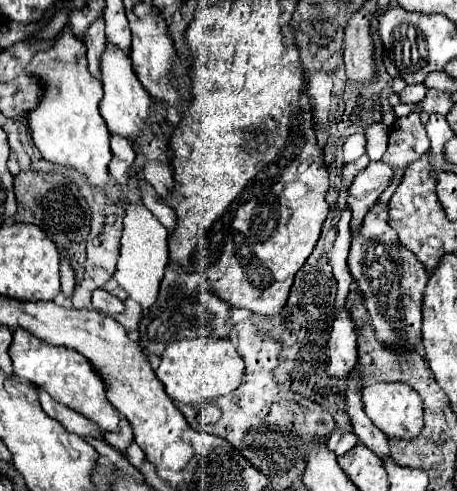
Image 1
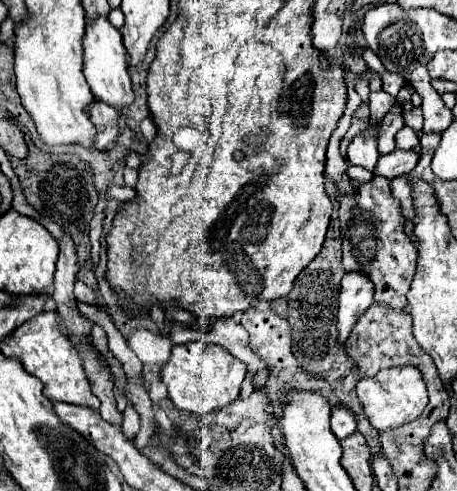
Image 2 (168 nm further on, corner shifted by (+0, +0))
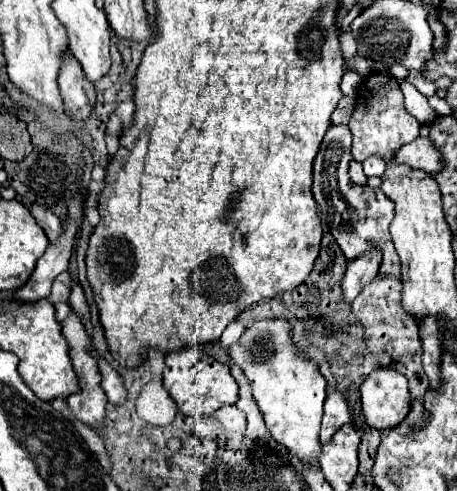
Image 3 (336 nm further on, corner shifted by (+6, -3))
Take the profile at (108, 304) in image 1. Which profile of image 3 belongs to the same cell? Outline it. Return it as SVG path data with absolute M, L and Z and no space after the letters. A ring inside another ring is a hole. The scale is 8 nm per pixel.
M63 272L55 278L53 290L51 290L51 302L69 302L71 296L71 276L69 272Z

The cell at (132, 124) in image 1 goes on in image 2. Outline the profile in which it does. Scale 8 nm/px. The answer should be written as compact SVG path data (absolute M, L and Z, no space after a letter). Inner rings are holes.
M103 15L89 23L85 27L83 35L83 73L87 77L87 83L97 99L103 103L121 109L123 105L129 105L133 101L133 89L131 89L131 79L127 73L127 63L125 63L125 47L121 41L119 29L111 25L111 21Z

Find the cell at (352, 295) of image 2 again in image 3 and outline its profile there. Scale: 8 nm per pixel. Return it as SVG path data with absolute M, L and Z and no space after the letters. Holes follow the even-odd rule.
M371 250L369 254L363 254L361 258L347 264L347 272L341 284L343 300L347 304L351 304L369 282L373 282L373 278L379 272L379 264L381 264L381 254L377 254L377 250Z

